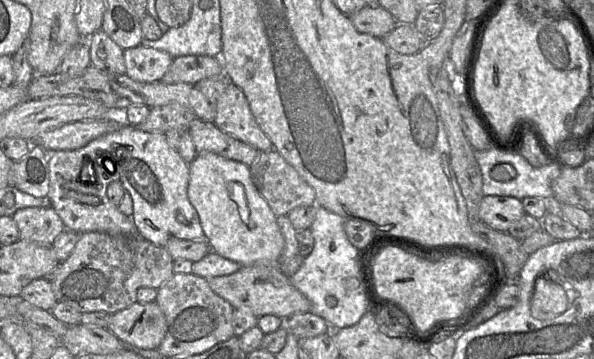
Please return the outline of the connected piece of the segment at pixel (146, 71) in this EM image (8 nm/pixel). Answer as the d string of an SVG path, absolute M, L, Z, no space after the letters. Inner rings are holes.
M139 45L124 50L126 75L144 83L161 81L174 58L167 52Z

